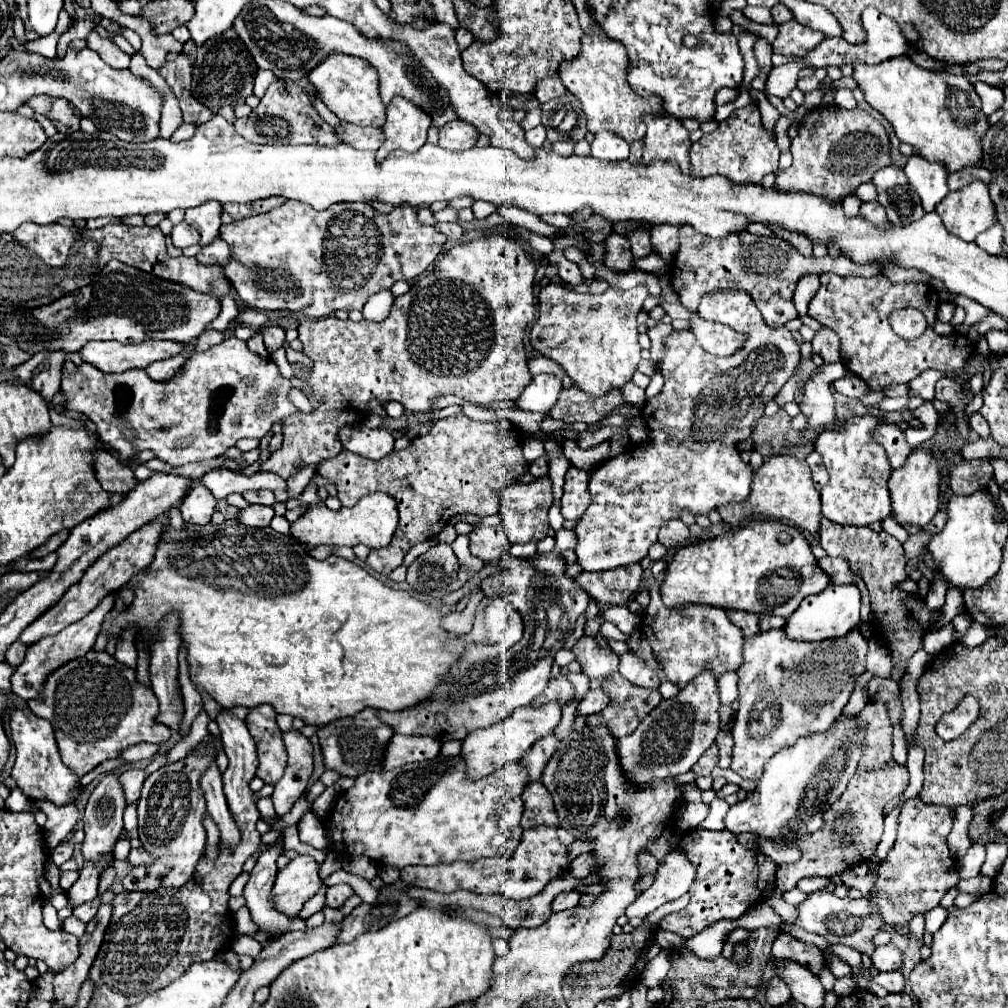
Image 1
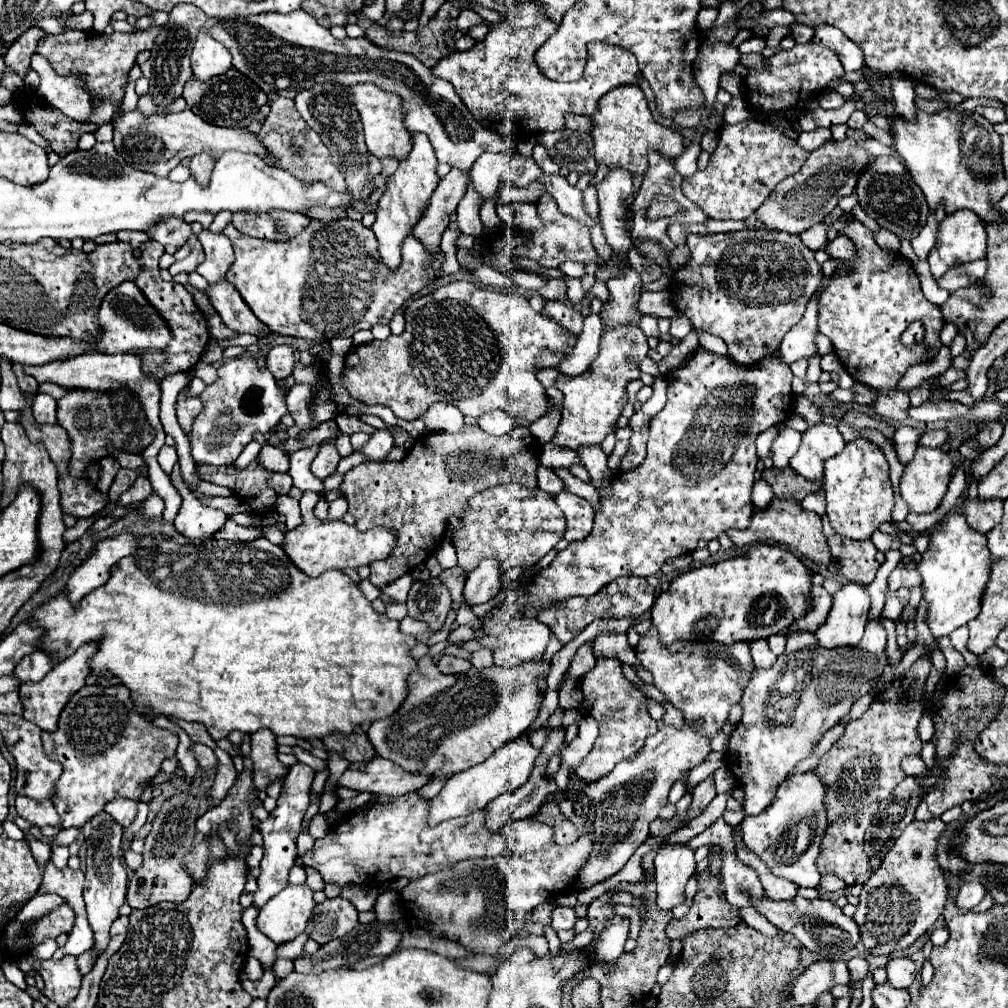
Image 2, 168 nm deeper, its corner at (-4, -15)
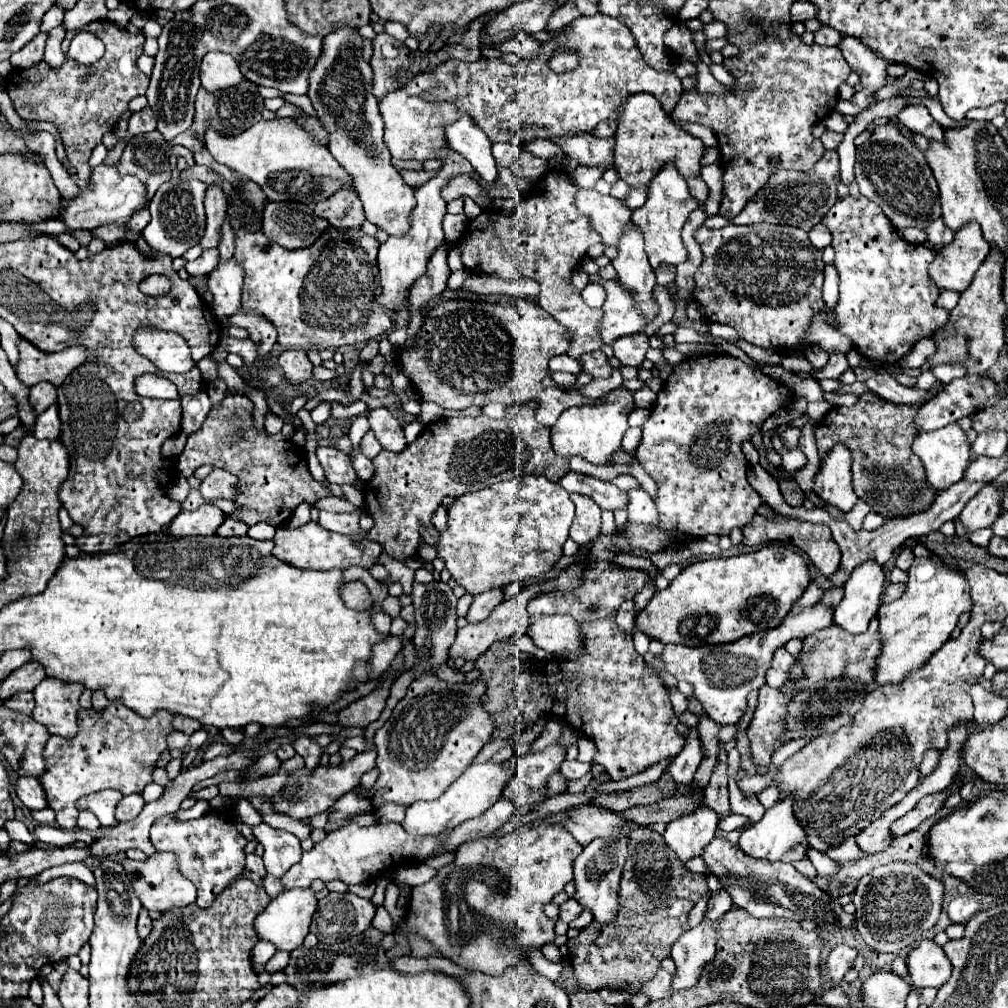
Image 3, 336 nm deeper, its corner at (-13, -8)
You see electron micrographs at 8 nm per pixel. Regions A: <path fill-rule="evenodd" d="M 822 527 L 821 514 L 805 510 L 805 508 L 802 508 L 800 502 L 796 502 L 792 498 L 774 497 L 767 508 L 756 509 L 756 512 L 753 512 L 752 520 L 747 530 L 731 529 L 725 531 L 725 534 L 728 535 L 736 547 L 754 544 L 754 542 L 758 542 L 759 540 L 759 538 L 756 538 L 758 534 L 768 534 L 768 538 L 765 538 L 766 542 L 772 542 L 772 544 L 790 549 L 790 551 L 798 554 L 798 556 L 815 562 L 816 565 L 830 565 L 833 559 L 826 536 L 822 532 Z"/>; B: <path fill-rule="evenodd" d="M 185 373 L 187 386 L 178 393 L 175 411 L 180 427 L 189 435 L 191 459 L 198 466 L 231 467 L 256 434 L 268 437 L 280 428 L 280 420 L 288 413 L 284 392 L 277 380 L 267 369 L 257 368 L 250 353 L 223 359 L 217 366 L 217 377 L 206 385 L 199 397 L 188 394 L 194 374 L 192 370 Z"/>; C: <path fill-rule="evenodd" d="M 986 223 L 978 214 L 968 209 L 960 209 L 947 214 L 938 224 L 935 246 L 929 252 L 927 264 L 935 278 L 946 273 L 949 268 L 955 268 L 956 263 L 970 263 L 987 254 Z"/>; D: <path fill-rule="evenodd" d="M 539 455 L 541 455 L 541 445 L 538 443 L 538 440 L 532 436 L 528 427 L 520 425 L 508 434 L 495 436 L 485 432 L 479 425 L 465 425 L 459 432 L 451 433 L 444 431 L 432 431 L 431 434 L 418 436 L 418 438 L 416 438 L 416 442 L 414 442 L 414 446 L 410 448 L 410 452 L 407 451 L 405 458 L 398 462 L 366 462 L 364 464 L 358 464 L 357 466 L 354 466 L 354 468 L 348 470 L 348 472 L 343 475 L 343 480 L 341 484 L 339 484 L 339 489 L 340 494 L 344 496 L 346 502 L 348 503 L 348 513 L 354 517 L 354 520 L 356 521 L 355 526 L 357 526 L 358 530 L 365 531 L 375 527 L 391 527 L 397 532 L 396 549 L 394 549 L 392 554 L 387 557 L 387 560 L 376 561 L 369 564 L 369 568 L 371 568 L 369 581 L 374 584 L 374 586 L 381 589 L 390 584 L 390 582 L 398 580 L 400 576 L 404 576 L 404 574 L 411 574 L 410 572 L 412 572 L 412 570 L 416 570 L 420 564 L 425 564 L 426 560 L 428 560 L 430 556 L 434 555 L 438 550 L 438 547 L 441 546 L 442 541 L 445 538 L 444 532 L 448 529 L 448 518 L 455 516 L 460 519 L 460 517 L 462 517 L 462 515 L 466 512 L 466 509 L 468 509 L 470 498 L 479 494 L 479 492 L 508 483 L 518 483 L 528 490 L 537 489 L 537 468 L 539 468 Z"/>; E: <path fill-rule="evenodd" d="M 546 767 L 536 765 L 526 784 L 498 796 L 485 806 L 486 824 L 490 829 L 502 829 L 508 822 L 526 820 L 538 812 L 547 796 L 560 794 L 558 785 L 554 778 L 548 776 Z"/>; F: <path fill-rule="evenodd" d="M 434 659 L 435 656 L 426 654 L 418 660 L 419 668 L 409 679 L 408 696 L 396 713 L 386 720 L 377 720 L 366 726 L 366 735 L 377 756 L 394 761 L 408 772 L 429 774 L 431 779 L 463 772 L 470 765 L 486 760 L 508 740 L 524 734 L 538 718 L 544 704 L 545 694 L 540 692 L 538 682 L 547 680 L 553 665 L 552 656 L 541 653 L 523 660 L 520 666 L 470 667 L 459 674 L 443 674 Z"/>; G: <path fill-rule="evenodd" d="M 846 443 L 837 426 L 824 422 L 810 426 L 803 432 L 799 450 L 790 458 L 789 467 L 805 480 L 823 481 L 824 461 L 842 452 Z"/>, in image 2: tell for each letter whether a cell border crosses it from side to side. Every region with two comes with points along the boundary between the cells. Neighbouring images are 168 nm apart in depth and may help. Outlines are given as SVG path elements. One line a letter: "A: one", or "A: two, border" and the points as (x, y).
A: one
B: two, border (199, 396), (202, 408), (190, 422), (189, 434)
C: one
D: one
E: one
F: one
G: one

